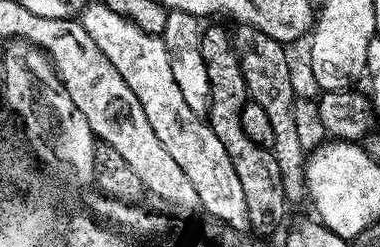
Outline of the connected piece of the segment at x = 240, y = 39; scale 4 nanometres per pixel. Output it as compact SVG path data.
M236 25L233 30L235 51L241 64L241 74L245 76L247 96L250 101L261 104L262 110L268 114L272 125L274 144L272 154L281 171L284 199L291 204L303 200L306 195L306 155L301 146L295 123L295 82L291 79L291 62L287 59L288 47L284 43L273 40L265 32L255 26Z

